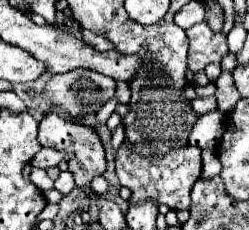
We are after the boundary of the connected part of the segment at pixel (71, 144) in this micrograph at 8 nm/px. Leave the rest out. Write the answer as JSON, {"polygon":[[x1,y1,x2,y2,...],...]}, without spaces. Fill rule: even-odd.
{"polygon":[[49,112,49,114,45,114,45,118,39,124,39,142,41,142,41,146,47,146,47,148,65,150,67,152,69,170,75,176,75,184,79,188,83,188,87,194,93,194,93,190,89,188,91,178,105,172,105,152,103,152,101,140,95,134,95,130,91,130,91,128,87,128,83,124,67,122,61,116,57,116,55,112]]}

